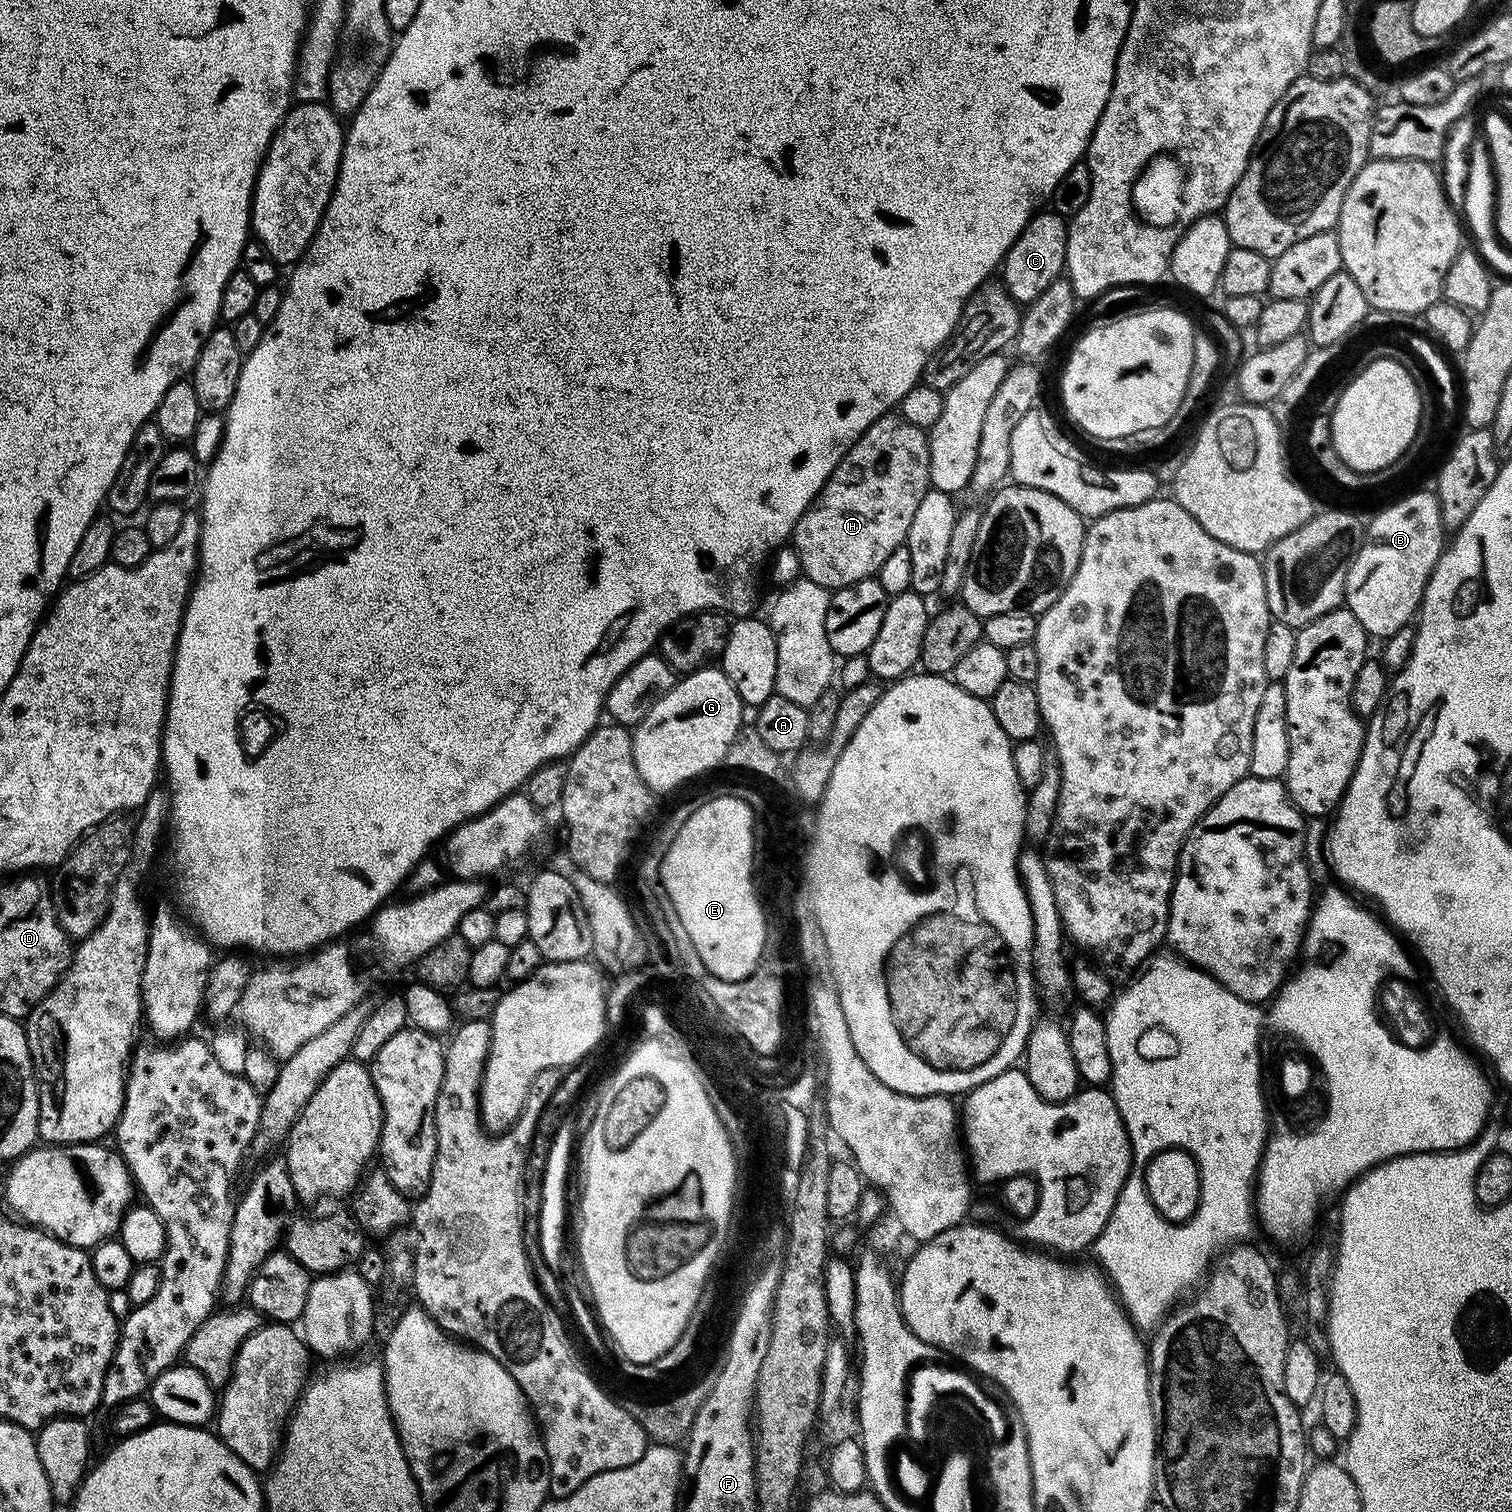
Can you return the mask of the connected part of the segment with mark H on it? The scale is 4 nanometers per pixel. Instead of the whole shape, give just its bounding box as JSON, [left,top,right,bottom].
[790,414,931,588]

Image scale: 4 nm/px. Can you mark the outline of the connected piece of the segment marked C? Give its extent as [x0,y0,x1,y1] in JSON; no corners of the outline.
[1002,211,1069,305]

